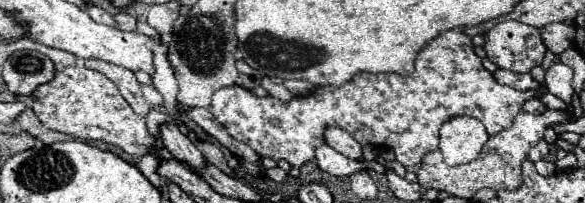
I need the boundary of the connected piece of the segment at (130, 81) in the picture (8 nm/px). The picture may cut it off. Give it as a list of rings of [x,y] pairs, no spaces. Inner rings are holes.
[[[87,60],[85,66],[91,68],[91,70],[101,72],[101,74],[105,74],[111,82],[115,82],[125,100],[129,100],[129,98],[127,98],[127,92],[131,92],[133,86],[137,88],[135,92],[141,94],[141,92],[139,92],[141,86],[139,86],[139,82],[137,82],[137,78],[135,78],[135,74],[133,74],[131,70],[121,68],[121,66],[113,66],[113,64],[107,64],[107,62],[101,62],[101,60]]]

